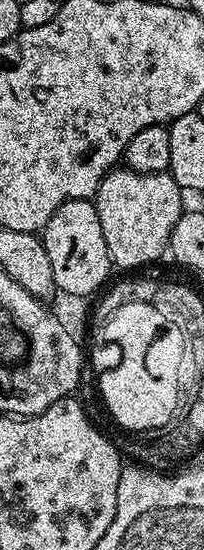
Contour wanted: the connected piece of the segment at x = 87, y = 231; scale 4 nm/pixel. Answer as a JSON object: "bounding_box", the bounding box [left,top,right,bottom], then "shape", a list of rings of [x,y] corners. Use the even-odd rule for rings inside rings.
{"bounding_box":[40,199,112,298],"shape":[[[93,199],[64,202],[56,214],[48,218],[40,235],[44,250],[48,250],[48,259],[52,262],[52,278],[58,292],[90,298],[94,296],[94,291],[97,293],[111,279],[112,261],[108,254],[108,242],[104,242],[104,229],[100,227],[100,214]]]}

